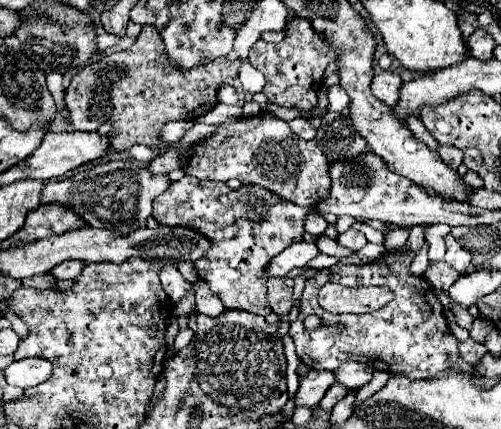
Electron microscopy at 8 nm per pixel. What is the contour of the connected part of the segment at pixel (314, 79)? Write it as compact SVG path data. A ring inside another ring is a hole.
M293 17L289 21L287 35L281 43L267 43L259 39L249 51L249 63L259 69L267 79L263 93L269 97L269 101L281 107L295 109L315 107L325 67L333 61L337 61L337 51L329 45L329 39L317 29L313 29L311 21L305 21L301 17Z

